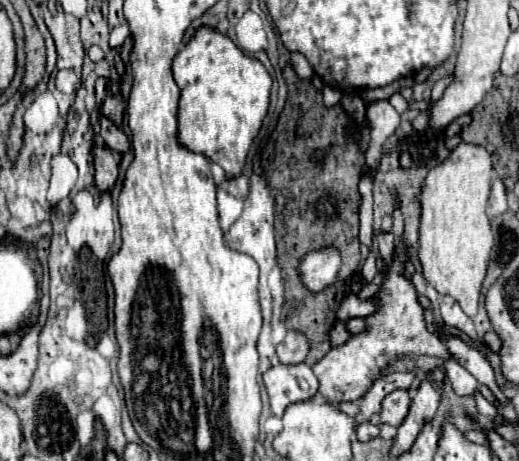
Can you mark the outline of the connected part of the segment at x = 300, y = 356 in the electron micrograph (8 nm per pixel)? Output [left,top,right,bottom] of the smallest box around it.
[277,330,309,364]

